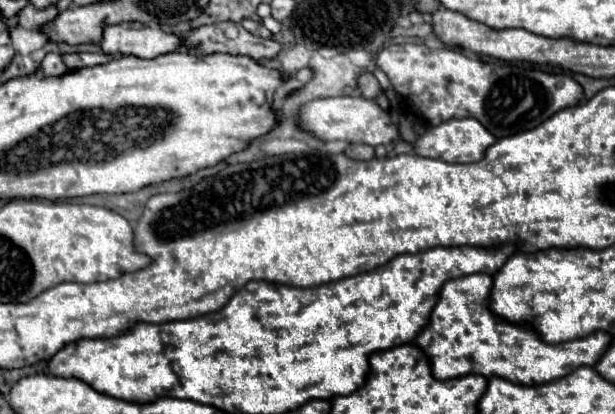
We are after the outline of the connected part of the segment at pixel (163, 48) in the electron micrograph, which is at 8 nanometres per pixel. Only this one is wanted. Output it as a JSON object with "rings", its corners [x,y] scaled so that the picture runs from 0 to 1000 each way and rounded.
{"rings":[[[179,60],[169,65],[163,118],[169,128],[218,133],[228,143],[250,143],[257,133],[289,123],[293,94],[283,80],[263,75],[260,65],[237,60]]]}

